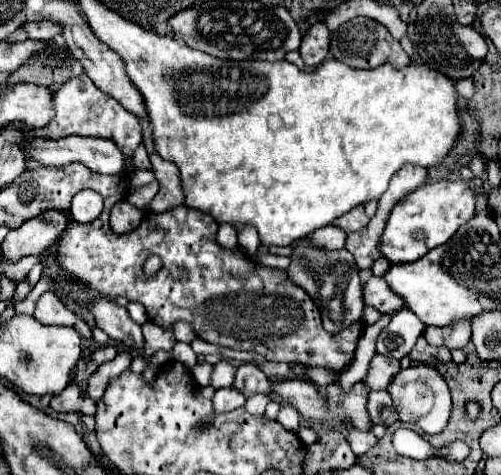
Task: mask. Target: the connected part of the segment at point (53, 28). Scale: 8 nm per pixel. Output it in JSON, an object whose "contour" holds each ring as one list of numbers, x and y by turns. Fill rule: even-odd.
{"contour":[[27,21,23,23,23,29,27,31,29,39,37,39,37,41,47,41,53,39,57,33,61,33,61,25,51,21]]}

